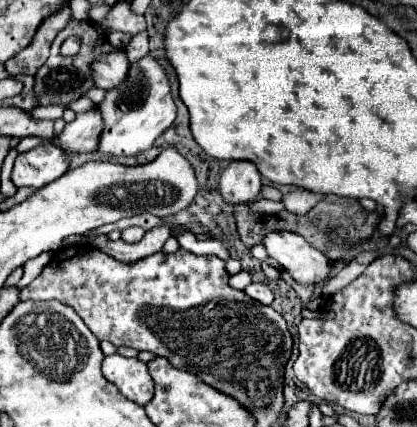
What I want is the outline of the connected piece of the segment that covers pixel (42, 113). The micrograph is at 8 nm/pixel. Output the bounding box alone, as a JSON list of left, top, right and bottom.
[27,105,63,119]

